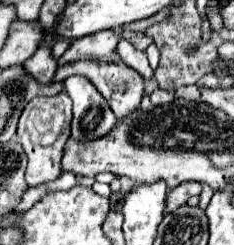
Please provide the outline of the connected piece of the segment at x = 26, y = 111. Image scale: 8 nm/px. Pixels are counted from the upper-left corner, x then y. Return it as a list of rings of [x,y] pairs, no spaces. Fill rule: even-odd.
[[[62,91],[55,97],[37,96],[23,109],[19,117],[17,135],[29,157],[29,165],[27,165],[29,187],[37,187],[45,181],[53,181],[55,177],[59,177],[63,145],[69,139],[69,131],[71,131],[72,104],[69,95]]]

